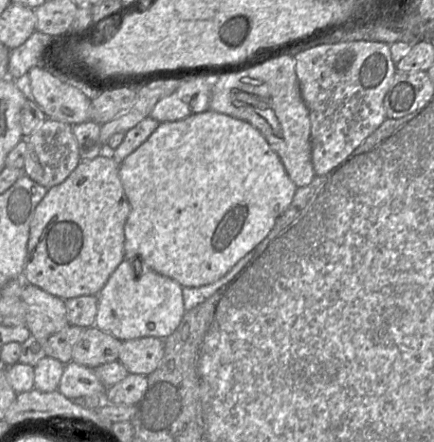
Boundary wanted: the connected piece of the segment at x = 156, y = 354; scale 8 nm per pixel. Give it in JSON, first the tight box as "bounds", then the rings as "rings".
{"bounds":[118,337,164,376],"rings":[[[143,337],[121,341],[118,361],[129,374],[147,376],[159,365],[164,355],[164,339]]]}

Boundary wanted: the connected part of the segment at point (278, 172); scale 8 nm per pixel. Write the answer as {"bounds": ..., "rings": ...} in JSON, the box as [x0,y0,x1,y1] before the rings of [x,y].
{"bounds":[119,110,298,287],"rings":[[[212,110],[178,121],[160,122],[148,139],[119,164],[119,177],[130,204],[130,213],[124,226],[125,258],[140,259],[150,269],[173,279],[182,287],[201,287],[223,277],[268,235],[277,218],[289,207],[298,188],[288,177],[279,156],[256,128],[245,121]]]}

